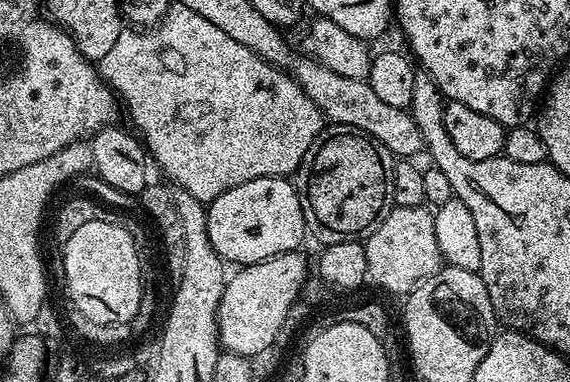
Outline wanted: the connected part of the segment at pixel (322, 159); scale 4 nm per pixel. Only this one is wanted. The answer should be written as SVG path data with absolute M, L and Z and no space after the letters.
M343 123L323 126L322 132L312 141L305 162L296 172L296 186L311 236L322 239L323 244L340 241L362 243L372 233L376 233L380 225L384 225L384 217L388 217L388 213L395 206L392 197L392 173L396 156L383 143L376 141L376 137L364 133L359 127Z

